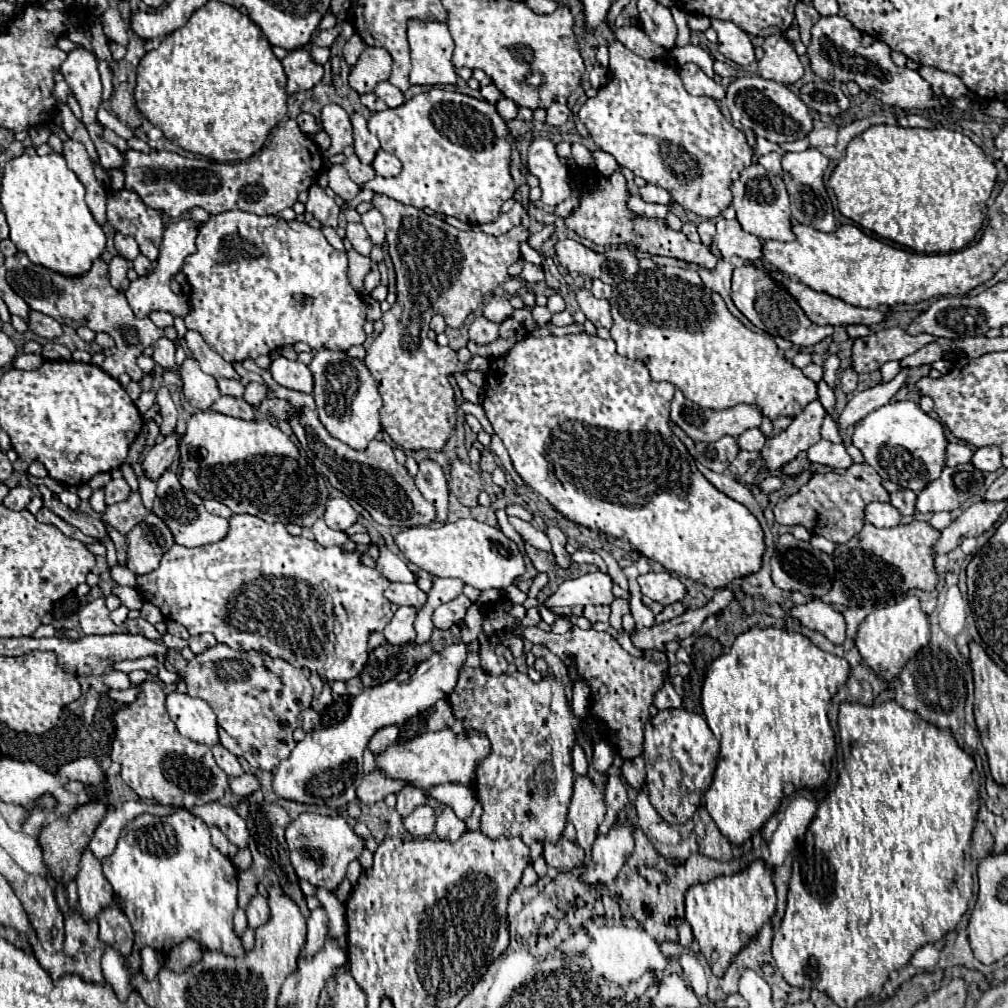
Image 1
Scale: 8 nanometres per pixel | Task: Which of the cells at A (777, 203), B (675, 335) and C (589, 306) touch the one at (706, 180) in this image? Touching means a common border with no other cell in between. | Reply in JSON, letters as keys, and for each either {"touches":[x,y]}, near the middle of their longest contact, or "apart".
{"A":{"touches":[736,181]},"B":"apart","C":"apart"}

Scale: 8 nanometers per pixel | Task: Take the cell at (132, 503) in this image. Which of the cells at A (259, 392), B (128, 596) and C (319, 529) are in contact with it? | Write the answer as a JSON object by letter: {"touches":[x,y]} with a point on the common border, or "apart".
{"A":"apart","B":"apart","C":"apart"}

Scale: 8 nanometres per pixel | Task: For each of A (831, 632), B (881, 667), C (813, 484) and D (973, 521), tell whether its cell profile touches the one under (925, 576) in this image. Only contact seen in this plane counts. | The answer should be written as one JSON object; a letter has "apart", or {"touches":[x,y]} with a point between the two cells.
{"A":{"touches":[832,604]},"B":{"touches":[890,602]},"C":{"touches":[853,536]},"D":{"touches":[935,542]}}

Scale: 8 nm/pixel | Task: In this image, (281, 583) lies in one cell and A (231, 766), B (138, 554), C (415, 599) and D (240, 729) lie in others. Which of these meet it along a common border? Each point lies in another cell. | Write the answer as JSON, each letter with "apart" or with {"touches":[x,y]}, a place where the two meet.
{"A":"apart","B":{"touches":[159,562]},"C":{"touches":[385,596]},"D":{"touches":[262,652]}}

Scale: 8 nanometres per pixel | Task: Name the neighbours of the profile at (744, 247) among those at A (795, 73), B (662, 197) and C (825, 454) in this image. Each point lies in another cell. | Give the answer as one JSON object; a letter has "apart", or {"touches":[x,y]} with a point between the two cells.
{"A":"apart","B":"apart","C":"apart"}

